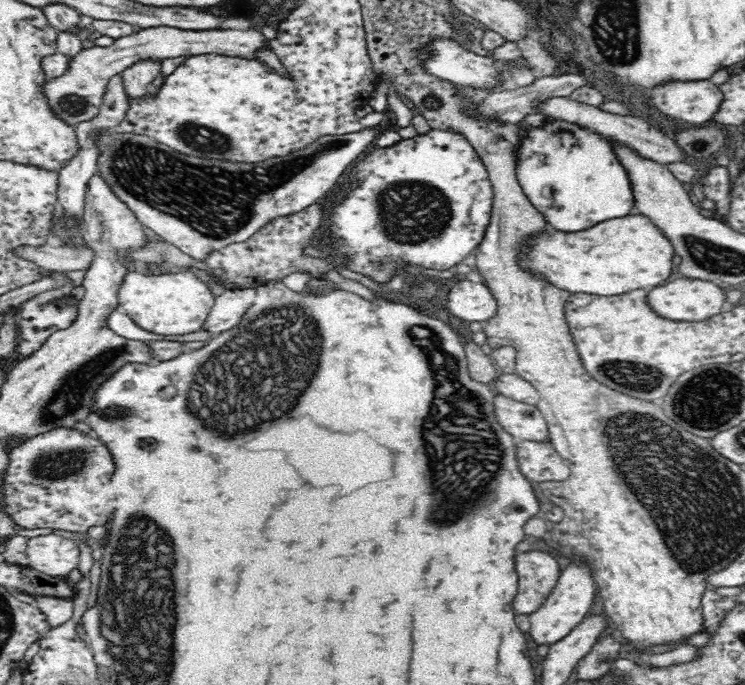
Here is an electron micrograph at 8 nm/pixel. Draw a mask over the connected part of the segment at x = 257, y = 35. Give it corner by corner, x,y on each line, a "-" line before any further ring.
162,26
140,29
131,36
118,38
108,48
86,48
70,57
69,65
62,76
46,80
42,93
47,98
51,111
66,124
85,123
99,112
106,94
107,85
113,76
120,75
138,60
160,60
190,57
200,54
222,54
258,60
258,50
270,50
271,42
260,31
254,30
181,30
177,27

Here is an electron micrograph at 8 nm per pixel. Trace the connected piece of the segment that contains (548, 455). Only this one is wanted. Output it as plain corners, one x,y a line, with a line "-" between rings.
517,440
516,452
518,468
530,481
547,484
566,480
570,476
568,463
549,441

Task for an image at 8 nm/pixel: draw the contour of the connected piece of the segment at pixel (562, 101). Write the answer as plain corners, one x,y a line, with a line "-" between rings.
550,97
537,104
537,112
546,114
548,119
560,119
566,122
579,124
581,127
596,131
604,137
609,137
613,142
623,144
634,150
638,157
646,158
660,164
680,163
688,161
684,150
680,148
672,138
652,127
642,117
634,115
619,115
605,111
600,107
595,107
583,102
572,100
570,97

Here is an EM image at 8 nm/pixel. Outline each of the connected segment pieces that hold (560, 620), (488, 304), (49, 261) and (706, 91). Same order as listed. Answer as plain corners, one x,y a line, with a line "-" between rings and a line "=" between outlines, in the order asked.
579,560
582,566
576,566
572,562
567,568
560,572
560,578
556,582
556,586
548,595
548,598
538,607
531,615
530,635
536,644
548,644
551,646
554,642
558,642
570,634
575,626
578,626
584,618
587,617
588,610
592,606
594,600
595,580
591,575
590,567
584,565
584,560
=
471,276
453,279
451,281
451,288
448,291
449,294
447,295
446,300
449,305
449,310
447,312
449,313
450,320
453,320
456,323
463,323
465,320
470,323
482,323
486,320
490,320
492,316
496,316
498,303
484,282
480,282
478,279
474,279
=
46,243
42,246
20,246
14,253
24,259
30,259
46,271
56,273
87,270
94,260
94,249
88,245
52,247
=
711,81
667,83
646,91
649,104
676,120
705,124
720,110
722,92

